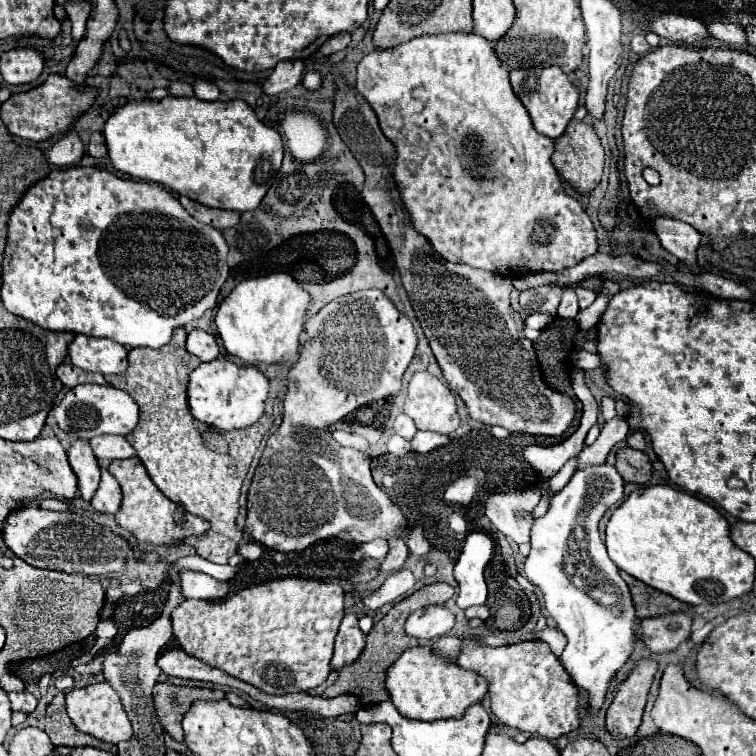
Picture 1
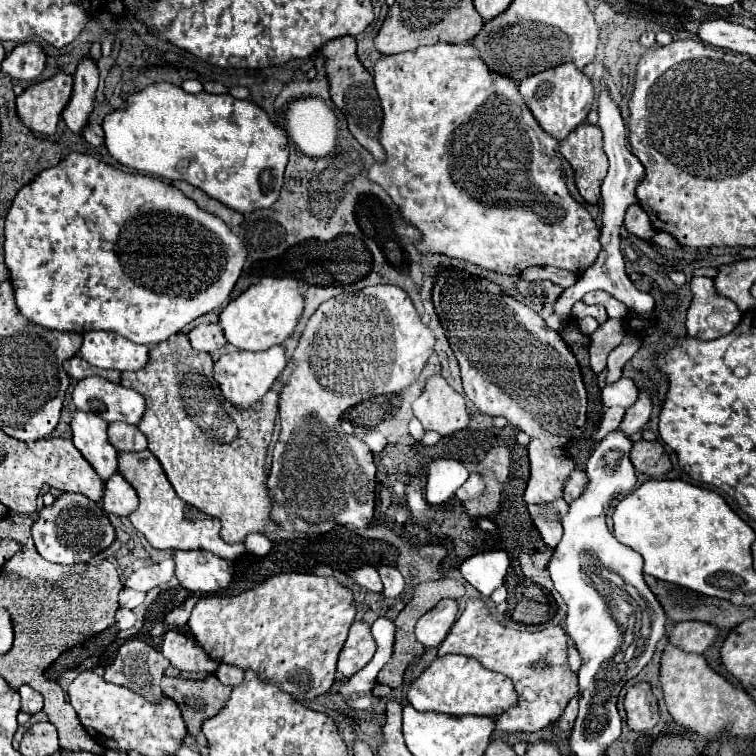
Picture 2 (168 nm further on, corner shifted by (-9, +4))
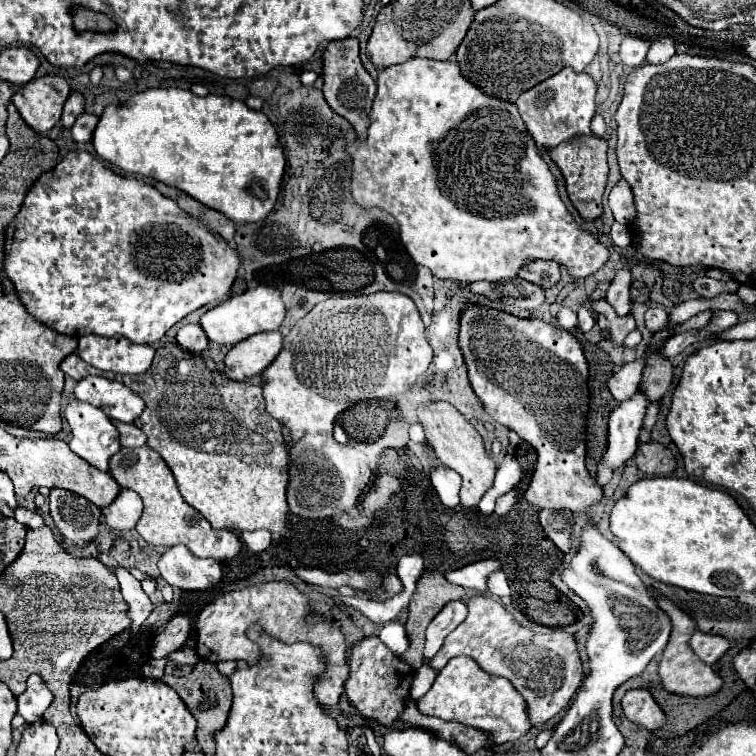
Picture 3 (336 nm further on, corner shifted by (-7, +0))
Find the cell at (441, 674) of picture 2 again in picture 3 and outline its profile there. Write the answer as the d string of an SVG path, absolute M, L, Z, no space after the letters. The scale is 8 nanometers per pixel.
M467 656L451 658L447 666L437 672L435 684L423 698L419 698L417 708L427 716L437 716L447 722L461 722L465 726L481 728L491 734L495 744L517 740L531 728L527 720L525 700L513 688L513 684L507 678L485 674L477 666L477 662Z

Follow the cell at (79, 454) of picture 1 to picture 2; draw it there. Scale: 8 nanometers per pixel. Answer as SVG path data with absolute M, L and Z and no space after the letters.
M75 410L71 418L73 444L95 468L101 480L107 480L117 472L117 450L109 442L107 426L109 424L93 412Z

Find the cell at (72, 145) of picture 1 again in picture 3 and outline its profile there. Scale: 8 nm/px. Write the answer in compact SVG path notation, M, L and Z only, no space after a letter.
M73 92L67 102L65 102L65 108L63 108L63 116L61 116L61 122L65 128L71 128L73 122L77 120L79 114L83 114L83 108L85 108L85 96L81 92Z

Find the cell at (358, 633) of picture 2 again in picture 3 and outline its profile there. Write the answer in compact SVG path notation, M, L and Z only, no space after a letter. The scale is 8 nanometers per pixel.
M367 636L359 640L349 656L349 678L345 682L345 694L351 700L351 704L365 716L381 722L383 726L391 726L403 712L405 696L409 694L409 684L413 678L411 666L401 662L377 636Z

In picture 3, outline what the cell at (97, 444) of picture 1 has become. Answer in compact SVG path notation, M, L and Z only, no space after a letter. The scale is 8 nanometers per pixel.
M117 422L115 424L117 430L119 430L119 444L125 446L125 448L139 448L145 444L145 434L135 426L135 424L123 424L123 422Z

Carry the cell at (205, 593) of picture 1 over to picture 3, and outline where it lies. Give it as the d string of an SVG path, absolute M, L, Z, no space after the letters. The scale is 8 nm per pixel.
M181 544L169 548L161 556L159 572L169 586L181 590L209 590L219 586L223 578L217 560L197 558Z

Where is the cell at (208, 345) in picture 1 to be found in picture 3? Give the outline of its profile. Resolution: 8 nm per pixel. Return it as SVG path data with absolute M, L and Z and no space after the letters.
M187 324L177 332L177 344L189 352L203 352L209 346L209 338L205 336L199 324Z

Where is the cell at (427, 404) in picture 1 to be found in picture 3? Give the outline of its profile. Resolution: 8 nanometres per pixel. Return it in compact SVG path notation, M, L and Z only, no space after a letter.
M423 402L417 408L417 416L425 430L427 442L433 446L439 460L445 466L449 466L461 474L461 478L463 478L463 486L461 486L461 494L459 494L461 504L467 508L475 508L479 504L479 500L483 498L483 494L491 488L495 472L497 472L495 462L489 458L489 454L485 454L479 432L449 402Z

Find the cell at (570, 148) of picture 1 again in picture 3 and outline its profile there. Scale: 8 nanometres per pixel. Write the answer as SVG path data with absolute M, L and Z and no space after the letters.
M575 136L551 150L551 160L561 168L565 176L569 198L585 220L597 220L603 212L601 198L607 186L607 172L609 172L605 154L607 154L607 140L599 136Z

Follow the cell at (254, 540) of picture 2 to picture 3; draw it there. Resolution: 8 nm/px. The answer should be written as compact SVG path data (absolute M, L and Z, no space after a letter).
M255 530L255 532L243 532L241 534L245 546L251 550L251 552L263 552L267 550L267 546L271 544L271 534L267 530Z

